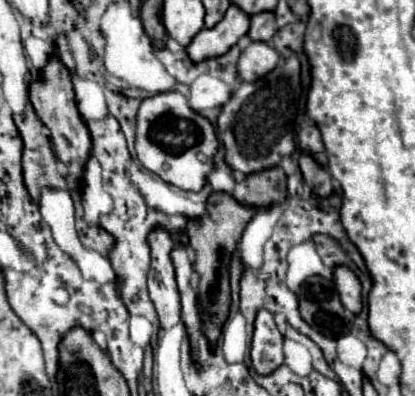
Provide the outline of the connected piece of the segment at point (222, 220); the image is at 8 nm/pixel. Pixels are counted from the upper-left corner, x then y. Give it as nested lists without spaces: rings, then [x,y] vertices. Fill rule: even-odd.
[[[213,192],[207,200],[207,210],[199,218],[187,220],[187,236],[189,246],[195,252],[193,270],[199,274],[199,292],[197,292],[197,308],[199,308],[199,320],[203,320],[205,326],[205,338],[209,342],[209,348],[215,350],[217,340],[221,336],[223,324],[229,318],[229,306],[231,306],[231,286],[229,286],[229,264],[231,256],[237,248],[237,240],[243,234],[243,228],[253,218],[255,210],[239,204],[233,196],[223,192]]]

